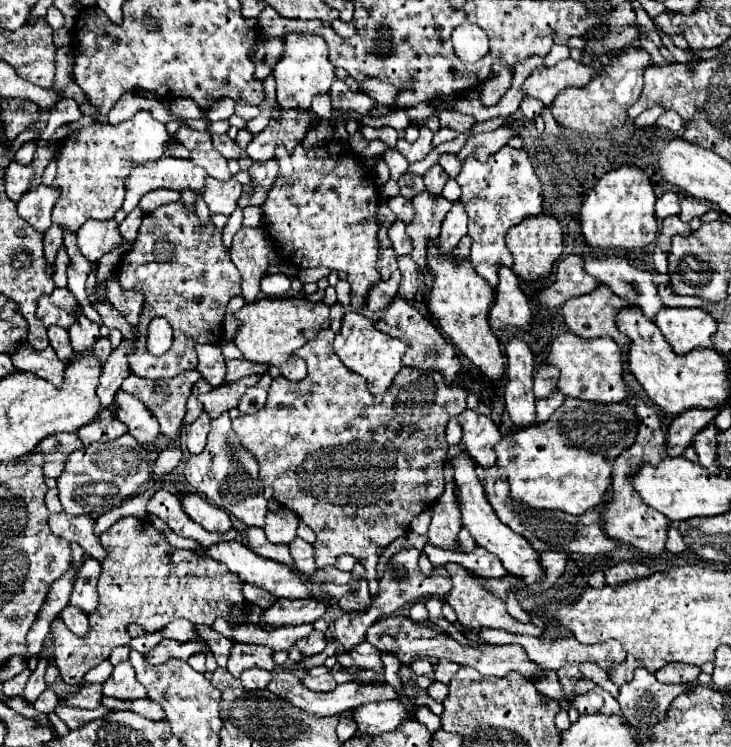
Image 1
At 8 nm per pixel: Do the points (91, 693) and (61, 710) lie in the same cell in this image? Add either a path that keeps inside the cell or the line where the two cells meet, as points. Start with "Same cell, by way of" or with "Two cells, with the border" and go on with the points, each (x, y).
Two cells, with the border (61, 702), (71, 705), (72, 707), (82, 709), (97, 709), (99, 706), (102, 705)

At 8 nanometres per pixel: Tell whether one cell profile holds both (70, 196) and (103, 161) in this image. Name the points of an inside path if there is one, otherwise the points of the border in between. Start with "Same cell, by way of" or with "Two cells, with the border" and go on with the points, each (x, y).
Same cell, by way of (90, 182)

